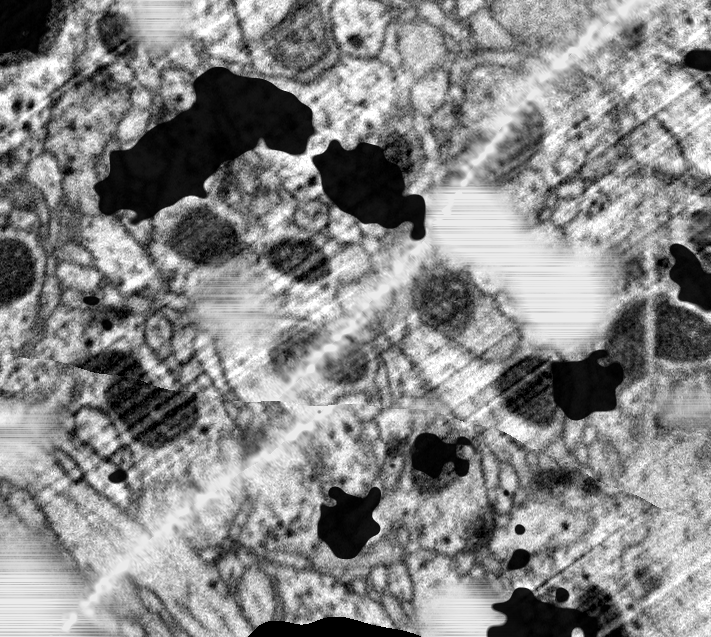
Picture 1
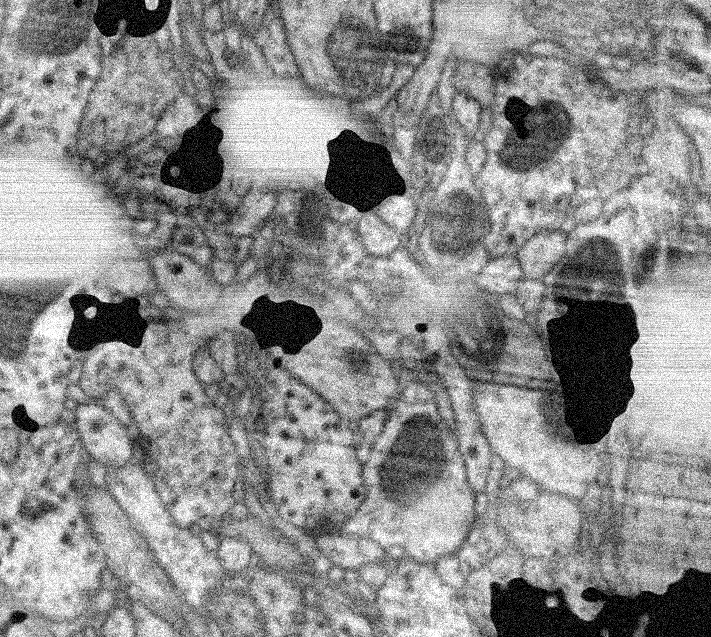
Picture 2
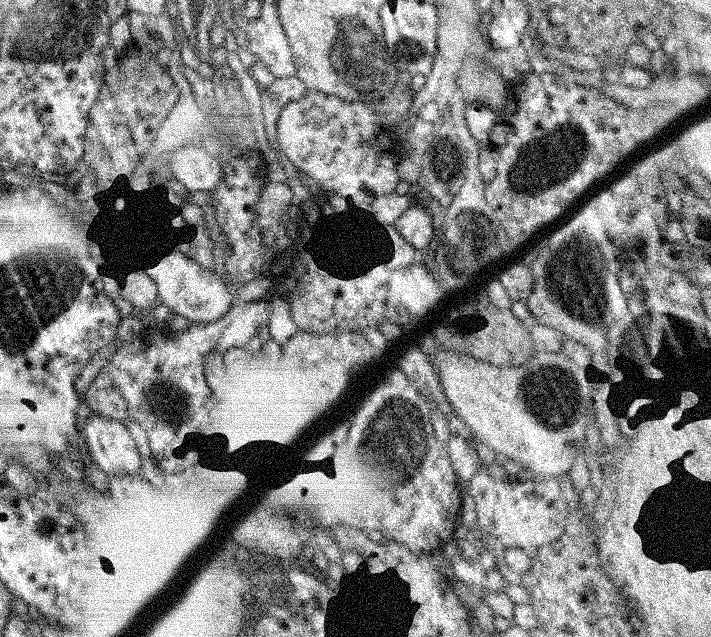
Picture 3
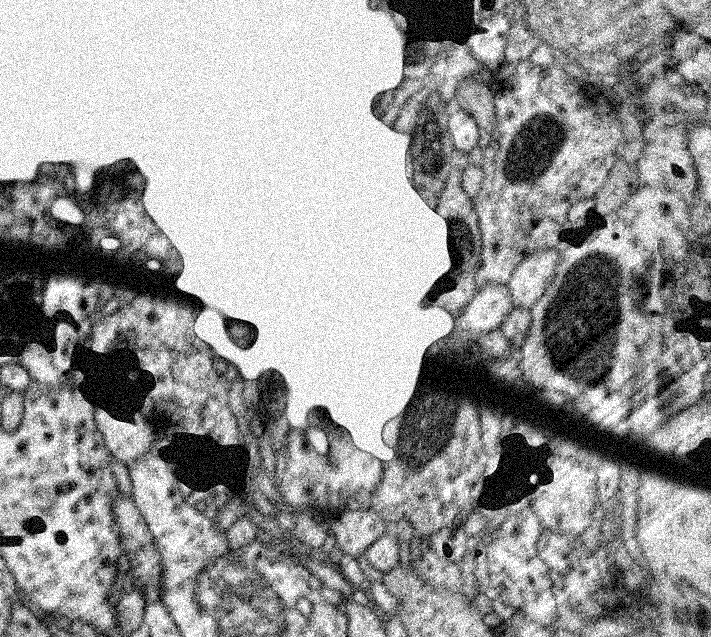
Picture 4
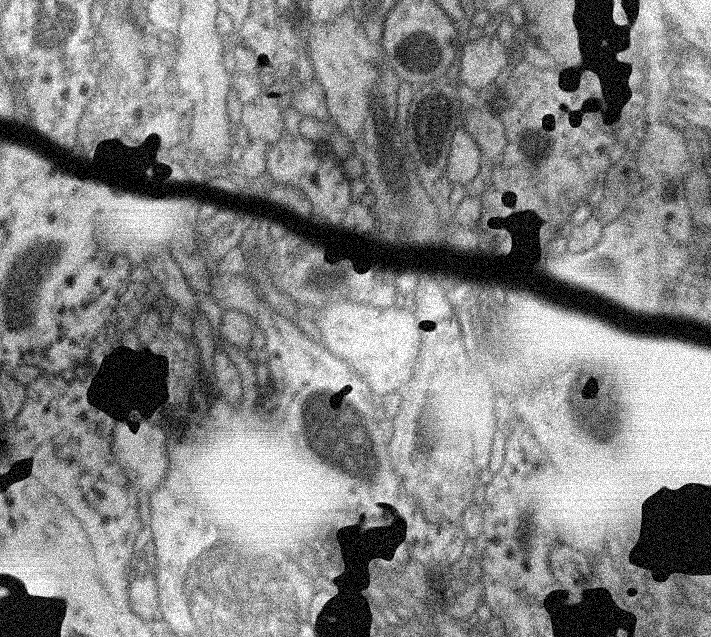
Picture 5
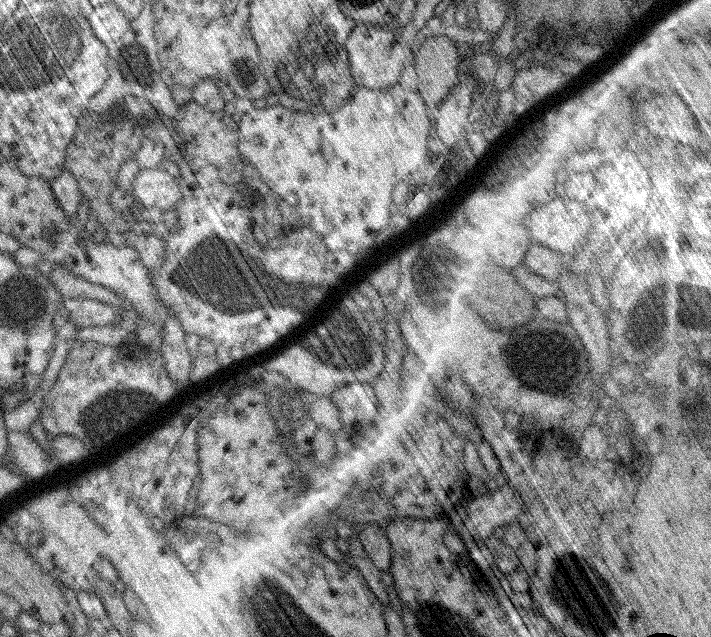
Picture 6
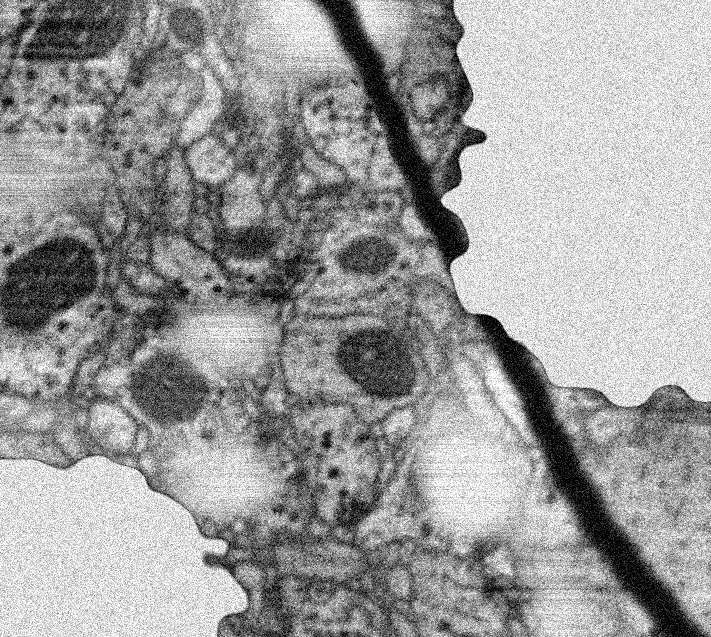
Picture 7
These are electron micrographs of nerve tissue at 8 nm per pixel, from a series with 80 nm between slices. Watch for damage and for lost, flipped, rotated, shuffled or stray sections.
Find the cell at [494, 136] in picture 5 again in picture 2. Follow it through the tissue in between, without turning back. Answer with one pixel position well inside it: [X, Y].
[471, 78]

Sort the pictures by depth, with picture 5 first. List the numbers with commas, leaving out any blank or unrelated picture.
5, 4, 2, 3, 7, 1, 6

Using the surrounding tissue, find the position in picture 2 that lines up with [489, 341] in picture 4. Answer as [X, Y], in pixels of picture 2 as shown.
[502, 300]

